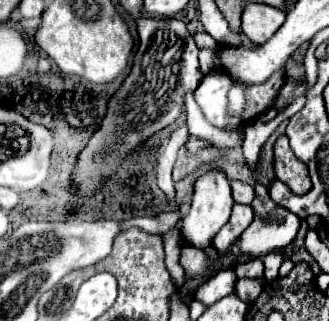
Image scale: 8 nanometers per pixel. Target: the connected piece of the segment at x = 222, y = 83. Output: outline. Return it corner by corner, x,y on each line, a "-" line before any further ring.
221,68
211,74
205,74
199,88
195,90
195,100
201,106
205,118
221,130
225,130
229,124
227,92
231,90
231,84
235,84
233,76

